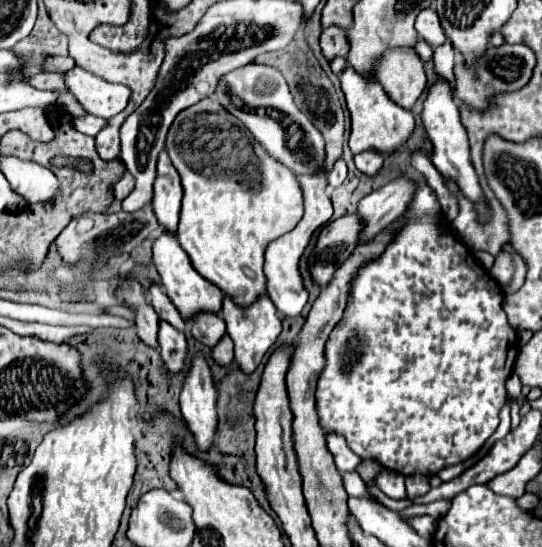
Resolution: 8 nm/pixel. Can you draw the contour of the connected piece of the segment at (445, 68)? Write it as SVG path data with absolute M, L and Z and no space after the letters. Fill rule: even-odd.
M446 39L442 45L438 45L438 47L434 49L434 65L436 65L434 69L436 69L436 73L438 73L442 79L450 81L452 85L454 85L454 73L452 73L454 59L456 59L456 51L454 51L454 47L450 45L450 39Z

